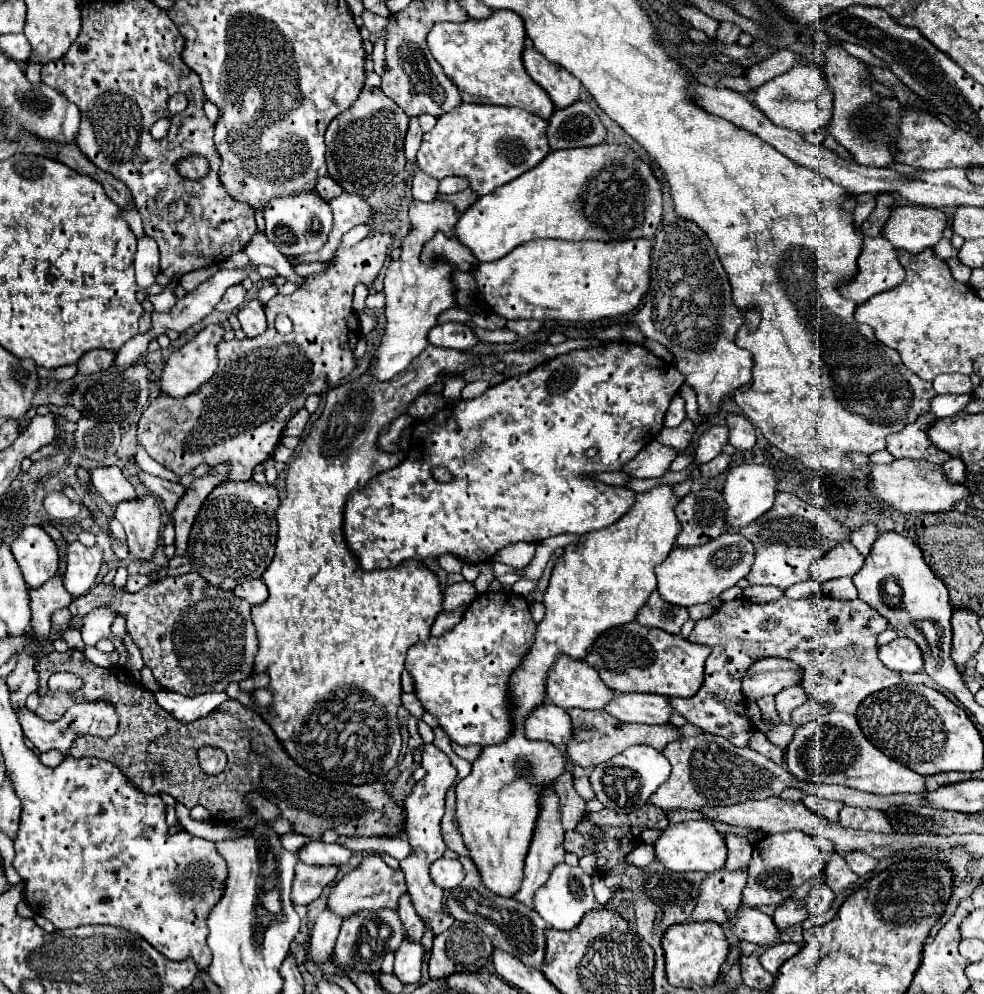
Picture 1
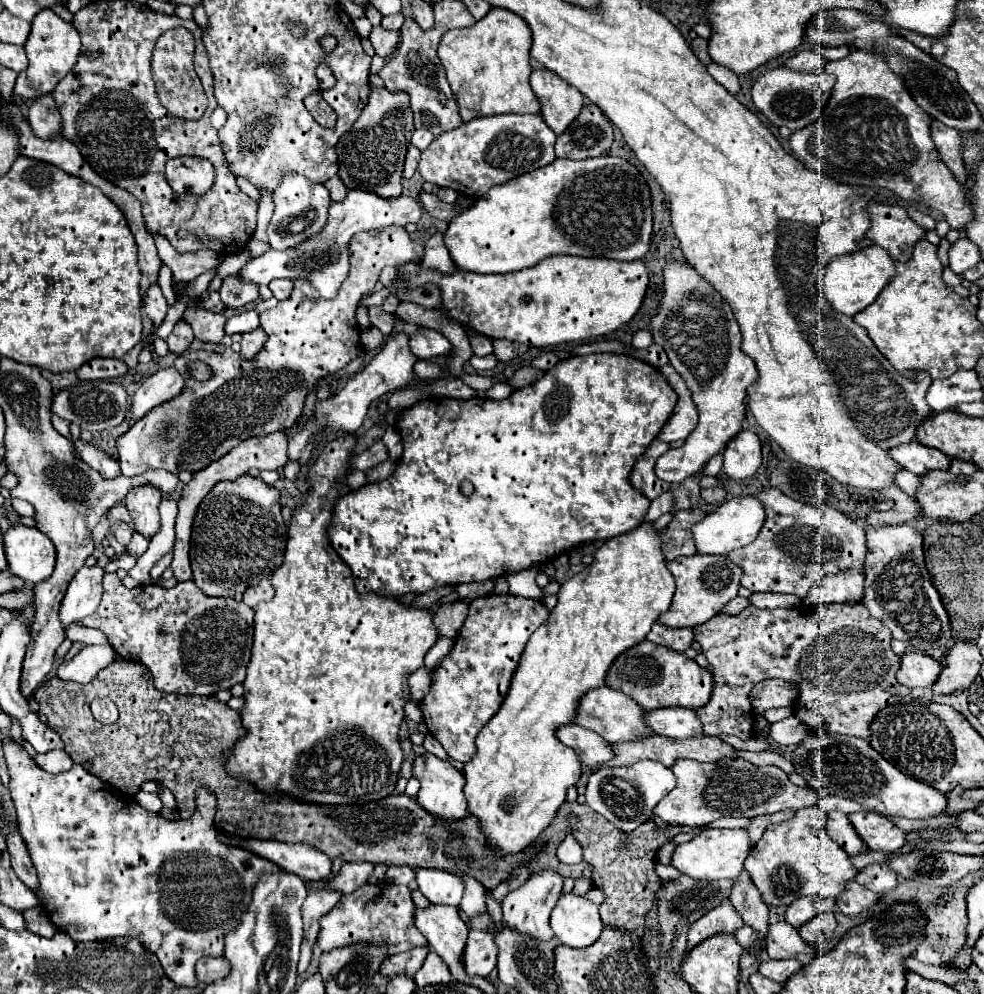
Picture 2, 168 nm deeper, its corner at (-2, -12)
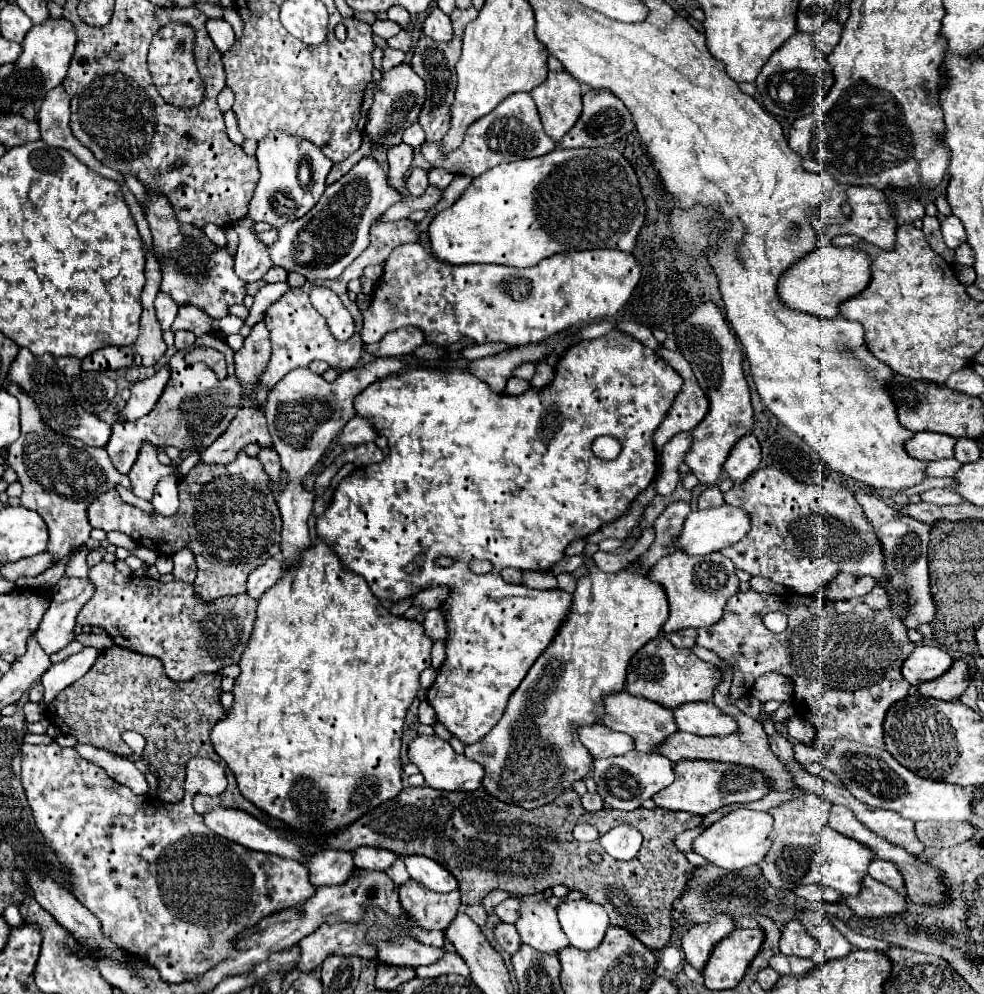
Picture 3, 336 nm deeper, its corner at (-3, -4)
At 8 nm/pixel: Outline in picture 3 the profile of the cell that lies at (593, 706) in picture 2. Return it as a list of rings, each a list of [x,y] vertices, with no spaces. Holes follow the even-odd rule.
[[[622,691],[622,693],[614,693],[604,697],[606,703],[606,713],[602,717],[602,723],[614,731],[622,731],[628,733],[630,737],[634,737],[636,741],[636,749],[644,751],[644,753],[652,753],[654,749],[658,749],[672,733],[678,731],[678,725],[674,721],[674,713],[662,705],[656,705],[648,699],[642,697],[632,697],[630,693]]]

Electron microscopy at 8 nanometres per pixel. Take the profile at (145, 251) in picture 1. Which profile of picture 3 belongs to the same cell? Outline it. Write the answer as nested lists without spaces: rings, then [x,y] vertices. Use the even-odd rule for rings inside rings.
[[[158,293],[156,301],[154,301],[154,307],[156,307],[156,319],[158,319],[162,331],[168,331],[170,325],[172,325],[172,321],[176,319],[178,305],[172,299],[168,299],[168,295]]]

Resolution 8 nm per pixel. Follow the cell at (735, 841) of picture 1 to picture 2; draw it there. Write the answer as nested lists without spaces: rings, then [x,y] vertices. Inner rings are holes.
[[[743,871],[735,879],[735,885],[731,889],[729,901],[735,905],[741,919],[749,927],[759,931],[761,939],[763,939],[765,933],[767,933],[767,927],[769,927],[769,923],[767,923],[769,921],[769,909],[767,909],[767,905],[763,905],[761,897],[759,897],[759,891],[757,891],[757,887],[751,881],[751,875],[747,871]]]

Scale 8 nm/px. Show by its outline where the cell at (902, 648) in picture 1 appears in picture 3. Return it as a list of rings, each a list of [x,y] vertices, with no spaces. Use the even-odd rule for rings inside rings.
[[[918,645],[912,655],[904,661],[902,675],[910,685],[920,685],[942,677],[952,667],[952,663],[954,659],[940,647]]]

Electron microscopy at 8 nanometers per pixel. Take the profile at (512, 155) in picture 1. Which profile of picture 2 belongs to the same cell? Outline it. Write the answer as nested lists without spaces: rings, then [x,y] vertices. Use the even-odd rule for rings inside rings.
[[[491,115],[491,117],[477,117],[469,123],[461,123],[457,129],[451,129],[443,135],[439,135],[423,153],[419,161],[419,173],[425,181],[437,185],[437,187],[453,187],[463,195],[469,197],[481,197],[485,195],[493,185],[501,185],[503,181],[521,177],[525,173],[531,173],[539,167],[545,167],[555,161],[553,145],[557,135],[547,127],[547,123],[541,119],[541,115]]]

